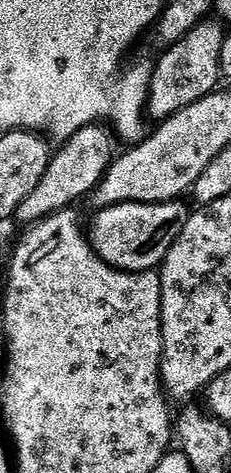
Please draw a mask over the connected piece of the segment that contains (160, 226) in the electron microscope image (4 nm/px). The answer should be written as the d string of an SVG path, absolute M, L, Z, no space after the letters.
M176 199L165 200L162 204L126 202L97 208L97 217L87 224L89 244L97 256L103 258L103 262L120 272L152 272L160 269L191 215L191 208L181 203L185 202Z

